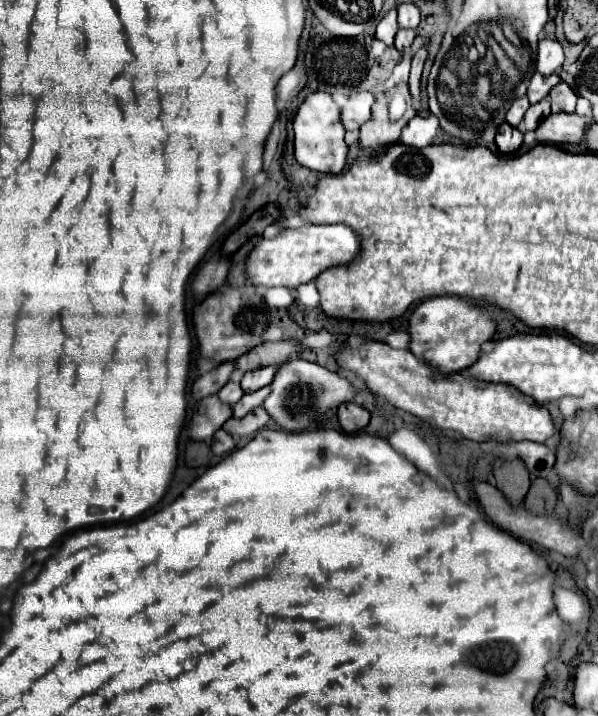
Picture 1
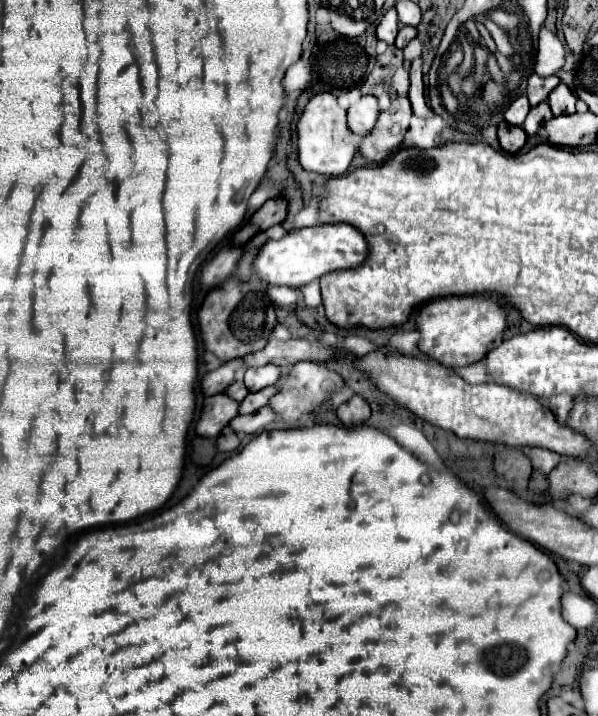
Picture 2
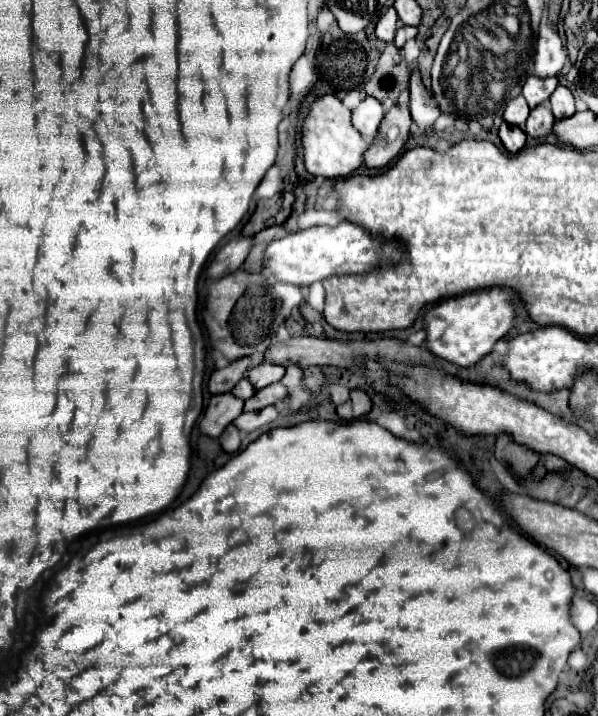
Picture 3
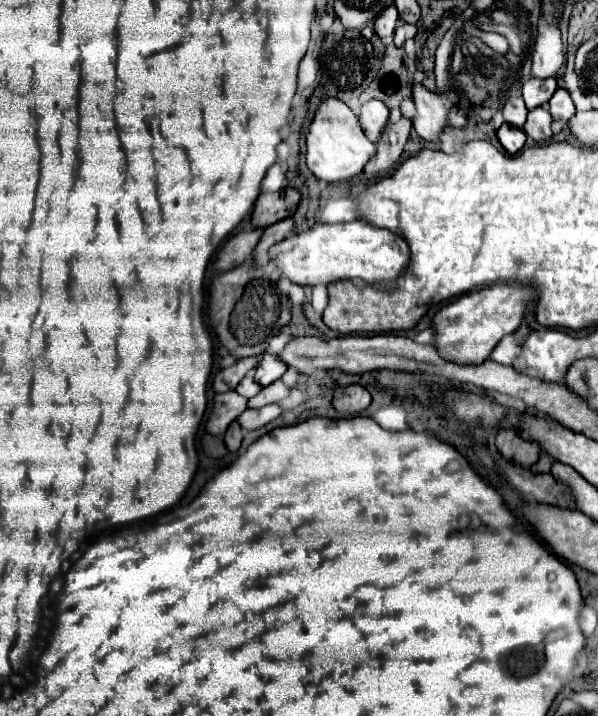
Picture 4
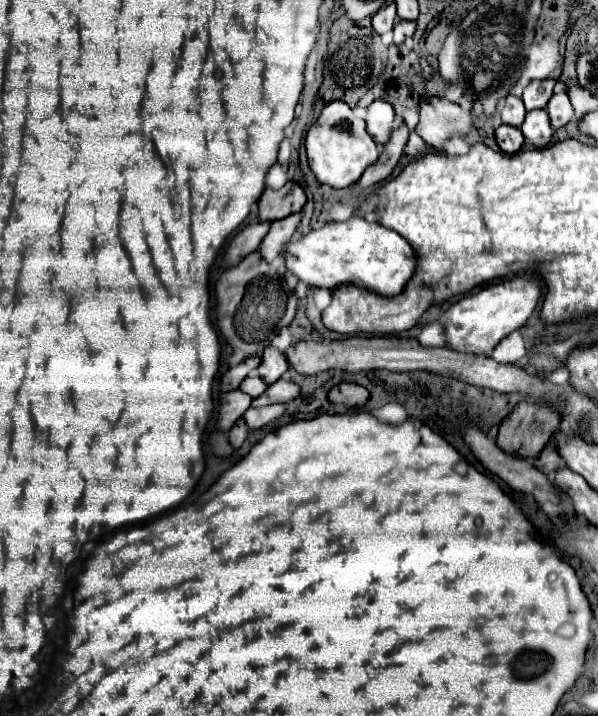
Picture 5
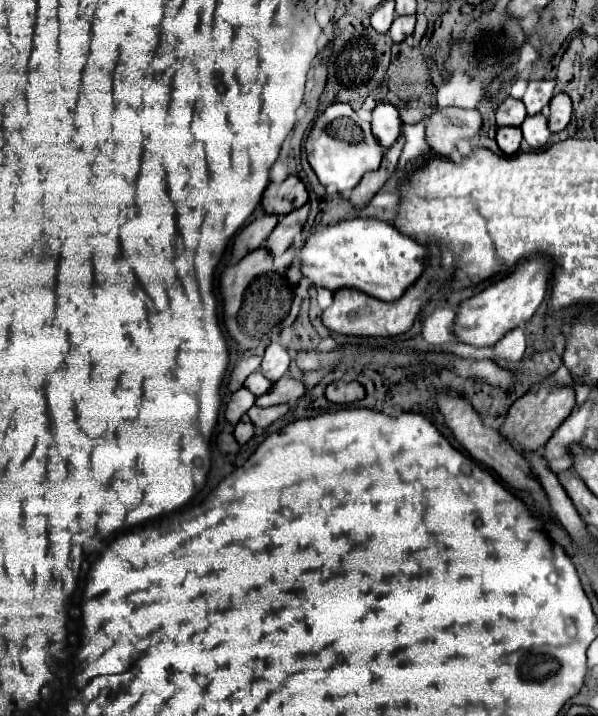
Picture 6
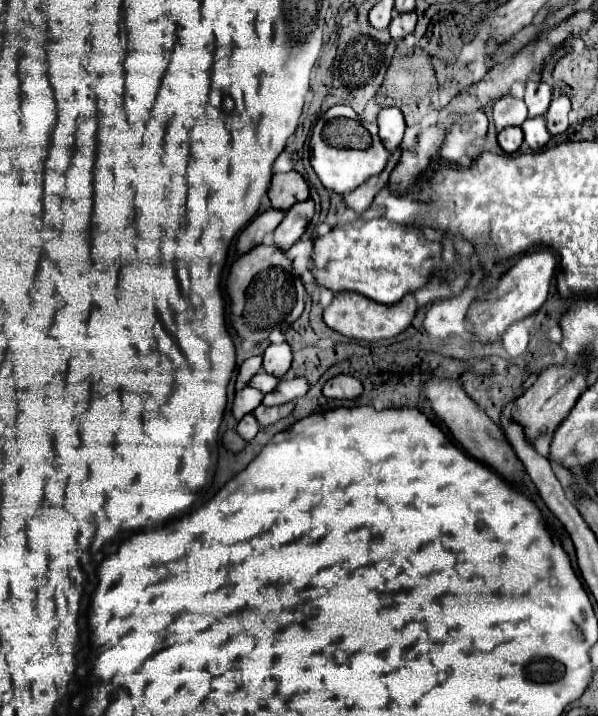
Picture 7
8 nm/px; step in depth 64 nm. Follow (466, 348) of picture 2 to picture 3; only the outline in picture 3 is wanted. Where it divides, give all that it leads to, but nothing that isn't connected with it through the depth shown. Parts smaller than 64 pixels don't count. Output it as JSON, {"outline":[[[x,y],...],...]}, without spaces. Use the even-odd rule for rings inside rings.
{"outline":[[[494,286],[444,300],[442,304],[428,310],[424,316],[426,334],[428,334],[426,346],[438,358],[448,360],[456,366],[470,368],[478,364],[488,352],[492,352],[492,346],[512,330],[516,320],[514,302],[518,298],[520,296],[514,290]]]}

